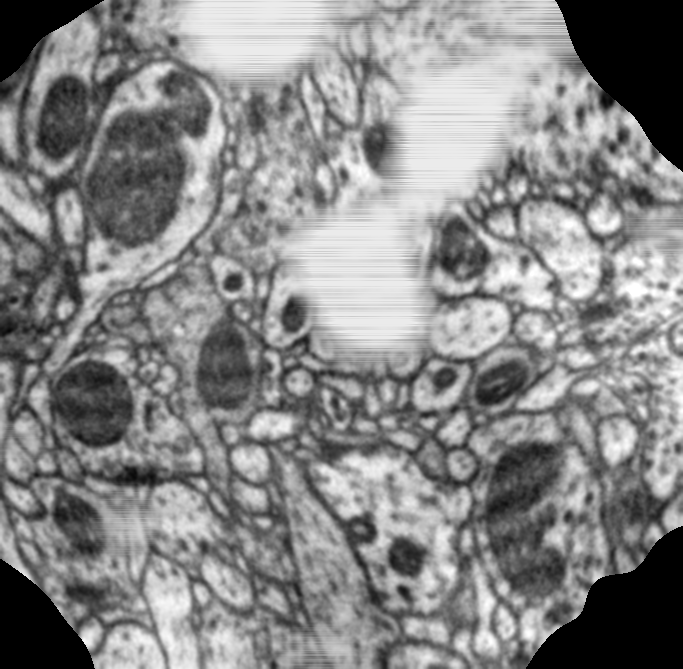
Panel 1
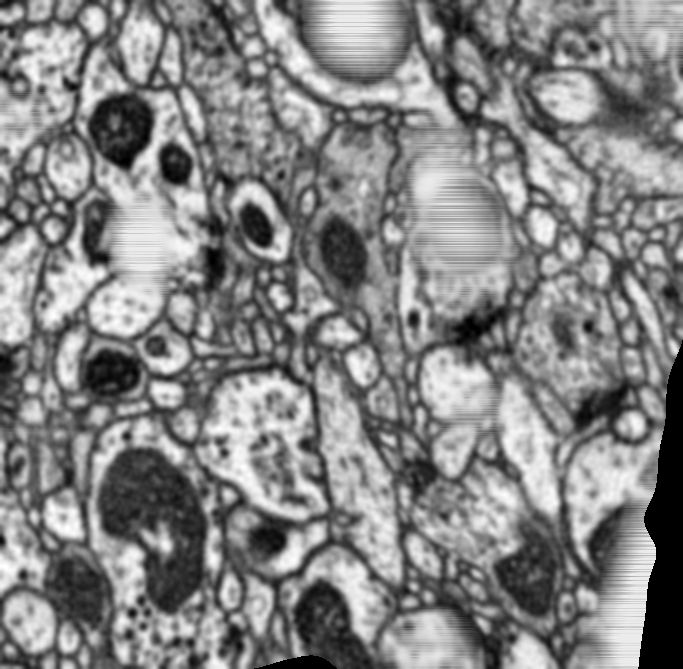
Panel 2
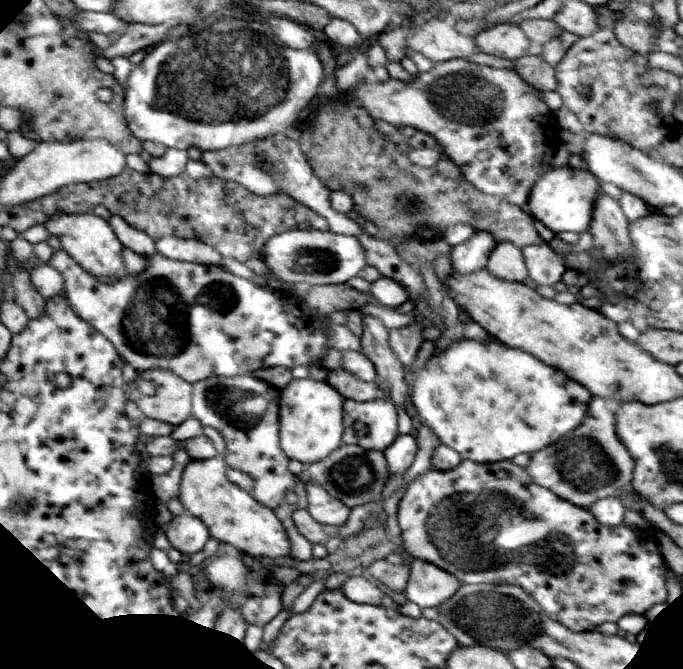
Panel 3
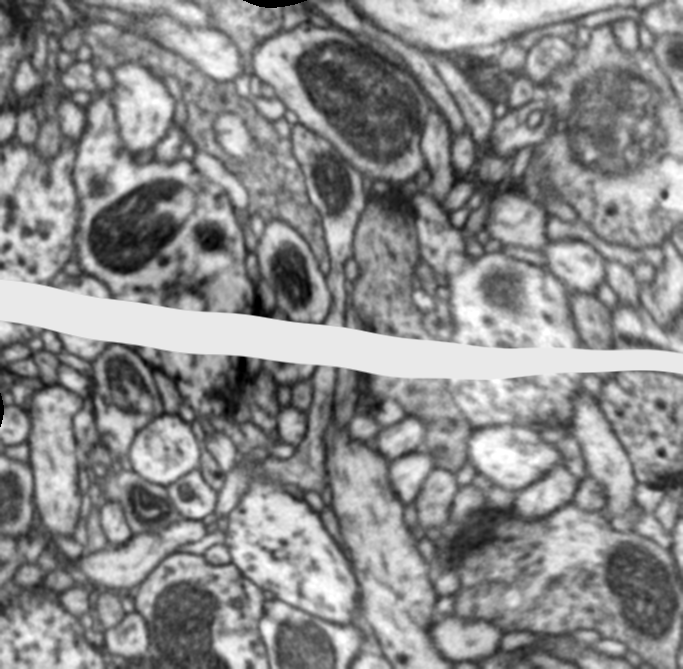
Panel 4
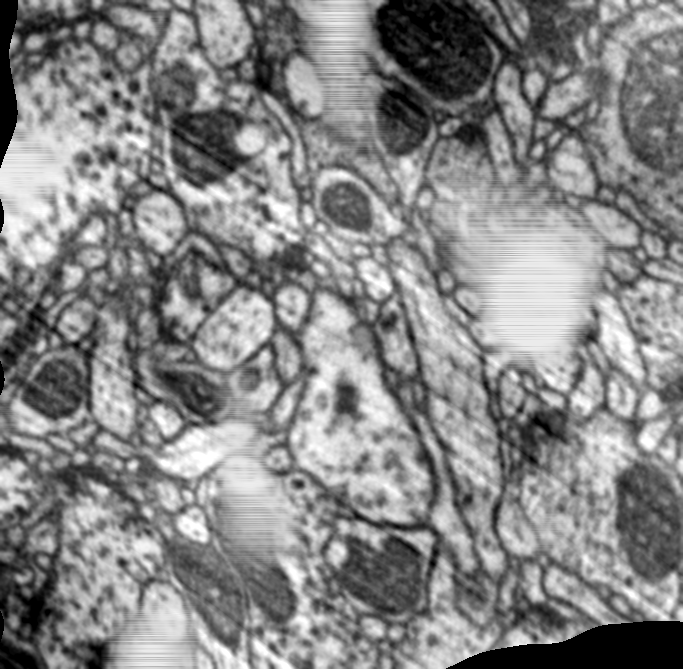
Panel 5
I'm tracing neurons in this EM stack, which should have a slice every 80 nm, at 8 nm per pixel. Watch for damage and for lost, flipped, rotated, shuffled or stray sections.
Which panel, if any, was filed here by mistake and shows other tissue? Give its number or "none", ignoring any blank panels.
none

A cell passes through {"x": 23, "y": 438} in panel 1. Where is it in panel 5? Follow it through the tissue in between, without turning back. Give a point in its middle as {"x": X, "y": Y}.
{"x": 618, "y": 231}

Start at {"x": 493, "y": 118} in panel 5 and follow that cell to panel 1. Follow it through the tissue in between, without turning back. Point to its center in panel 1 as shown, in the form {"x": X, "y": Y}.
{"x": 117, "y": 428}

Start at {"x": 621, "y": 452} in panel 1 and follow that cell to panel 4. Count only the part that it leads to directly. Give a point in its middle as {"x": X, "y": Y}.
{"x": 130, "y": 637}

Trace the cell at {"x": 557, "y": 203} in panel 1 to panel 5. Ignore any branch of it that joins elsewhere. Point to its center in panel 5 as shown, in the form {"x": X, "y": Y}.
{"x": 113, "y": 405}

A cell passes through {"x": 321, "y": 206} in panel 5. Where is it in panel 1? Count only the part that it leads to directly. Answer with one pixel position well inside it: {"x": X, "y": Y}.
{"x": 288, "y": 315}

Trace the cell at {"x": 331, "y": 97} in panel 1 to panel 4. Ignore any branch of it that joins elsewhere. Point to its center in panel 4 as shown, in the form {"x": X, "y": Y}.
{"x": 146, "y": 112}

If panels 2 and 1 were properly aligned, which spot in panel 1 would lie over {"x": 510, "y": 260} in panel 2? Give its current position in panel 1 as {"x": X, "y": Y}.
{"x": 72, "y": 443}

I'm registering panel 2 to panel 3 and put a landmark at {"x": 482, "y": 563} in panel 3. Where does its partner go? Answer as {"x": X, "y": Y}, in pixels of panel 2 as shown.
{"x": 115, "y": 538}

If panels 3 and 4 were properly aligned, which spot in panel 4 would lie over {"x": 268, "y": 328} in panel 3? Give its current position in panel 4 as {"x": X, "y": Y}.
{"x": 220, "y": 303}

